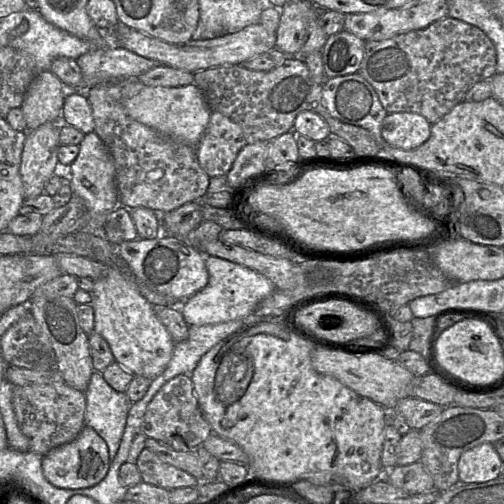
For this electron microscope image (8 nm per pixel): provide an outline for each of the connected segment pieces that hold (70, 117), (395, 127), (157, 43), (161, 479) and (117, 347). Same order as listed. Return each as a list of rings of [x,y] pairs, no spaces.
[[[66,89],[61,122],[75,127],[85,135],[94,132],[92,108],[85,93]]]
[[[415,112],[388,113],[382,122],[381,134],[390,146],[411,150],[429,138],[431,125],[423,115]]]
[[[260,22],[236,33],[213,39],[194,40],[172,45],[119,23],[112,31],[116,44],[147,59],[191,73],[222,65],[243,65],[244,62],[276,46],[276,33],[267,30]]]
[[[148,448],[140,453],[136,465],[142,481],[154,486],[174,490],[181,487],[197,487],[200,481],[191,474],[163,462]]]
[[[104,266],[104,276],[95,280],[92,291],[94,332],[109,344],[115,361],[134,376],[153,379],[171,360],[175,342],[161,323],[156,308],[144,298],[133,283],[119,271]]]

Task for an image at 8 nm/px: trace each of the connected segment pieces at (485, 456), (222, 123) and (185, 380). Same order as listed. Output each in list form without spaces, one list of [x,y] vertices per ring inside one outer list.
[[[483,443],[459,457],[459,483],[483,483],[501,476],[503,461],[492,443]]]
[[[212,111],[196,147],[199,165],[210,178],[226,176],[246,144],[245,134],[237,123],[220,112]]]
[[[180,374],[167,381],[148,404],[141,433],[179,451],[195,451],[213,433],[194,392],[191,375]]]

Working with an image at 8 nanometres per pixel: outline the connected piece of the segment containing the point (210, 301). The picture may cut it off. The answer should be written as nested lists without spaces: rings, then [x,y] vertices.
[[[205,256],[205,263],[209,274],[208,284],[179,304],[180,312],[189,326],[242,319],[252,314],[259,303],[275,291],[274,284],[268,278],[248,267],[215,256]]]

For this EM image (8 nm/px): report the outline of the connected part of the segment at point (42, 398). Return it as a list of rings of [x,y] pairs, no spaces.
[[[65,382],[15,386],[12,404],[18,426],[29,441],[30,451],[42,456],[76,439],[85,426],[85,393]]]

